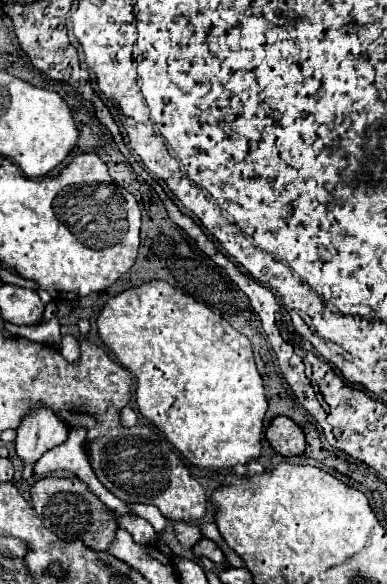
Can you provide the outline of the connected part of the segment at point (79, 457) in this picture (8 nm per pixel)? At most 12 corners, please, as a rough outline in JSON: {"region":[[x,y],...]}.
{"region":[[71,428],[67,442],[45,452],[33,474],[69,470],[115,512],[131,512],[103,488],[83,450],[87,430]]}

